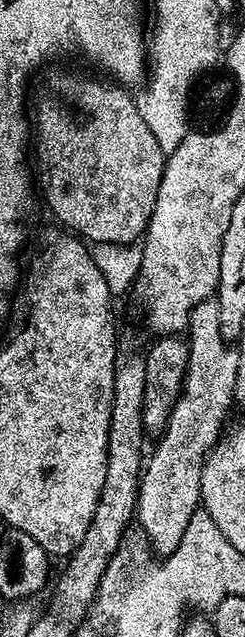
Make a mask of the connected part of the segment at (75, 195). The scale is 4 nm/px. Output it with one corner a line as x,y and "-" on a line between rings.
51,68
43,76
43,81
39,84
39,89
35,92
35,105
30,105
29,112
33,117
33,160
39,163
39,184
37,180
37,188
41,193
41,200
47,203
47,208
60,220
64,229
70,230
74,235
80,238
86,238
91,244
132,244
146,231
147,223
151,221
151,215
155,209
157,202
157,190
161,186
161,178
163,177
163,165
165,163
165,153
161,150
161,146
157,142
157,138
153,138
153,130
149,130
149,126
145,126
145,118
141,118
139,113
139,105
134,95
130,96
128,89
117,82
112,82
110,79
102,78
98,80
95,76
86,76
83,72
74,72
71,68

